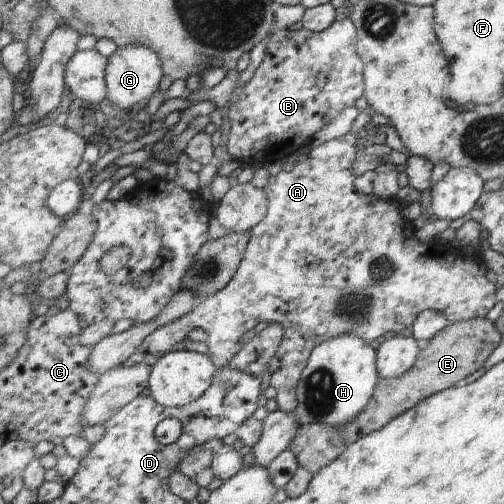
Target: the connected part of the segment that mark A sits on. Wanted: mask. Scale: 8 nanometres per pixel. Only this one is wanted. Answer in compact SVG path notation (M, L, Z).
M347 132L312 148L307 156L299 158L292 171L281 171L268 177L268 183L263 188L269 199L267 216L250 230L250 243L231 282L223 290L204 299L189 314L147 336L139 352L161 357L173 348L175 342L186 338L187 332L202 328L207 334L205 344L211 350L209 356L216 367L222 369L238 353L238 340L243 334L253 330L259 322L282 324L284 337L270 362L270 384L276 390L279 409L293 413L298 405L296 388L312 350L331 337L354 334L369 343L387 332L410 332L416 318L430 310L446 314L449 322L487 316L495 308L497 295L503 290L487 280L484 272L487 267L482 260L471 253L462 255L456 244L439 244L434 240L423 244L417 240L415 224L403 216L402 210L402 206L421 198L421 192L415 187L403 187L395 198L389 200L373 193L364 195L355 192L353 182L357 180L354 171L357 155L355 134Z

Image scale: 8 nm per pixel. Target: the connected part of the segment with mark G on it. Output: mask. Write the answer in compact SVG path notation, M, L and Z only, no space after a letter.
M137 43L118 47L116 51L108 57L106 68L106 83L108 86L108 100L121 108L133 113L144 106L149 98L159 90L161 80L166 75L161 59L156 50L150 49L144 44Z

